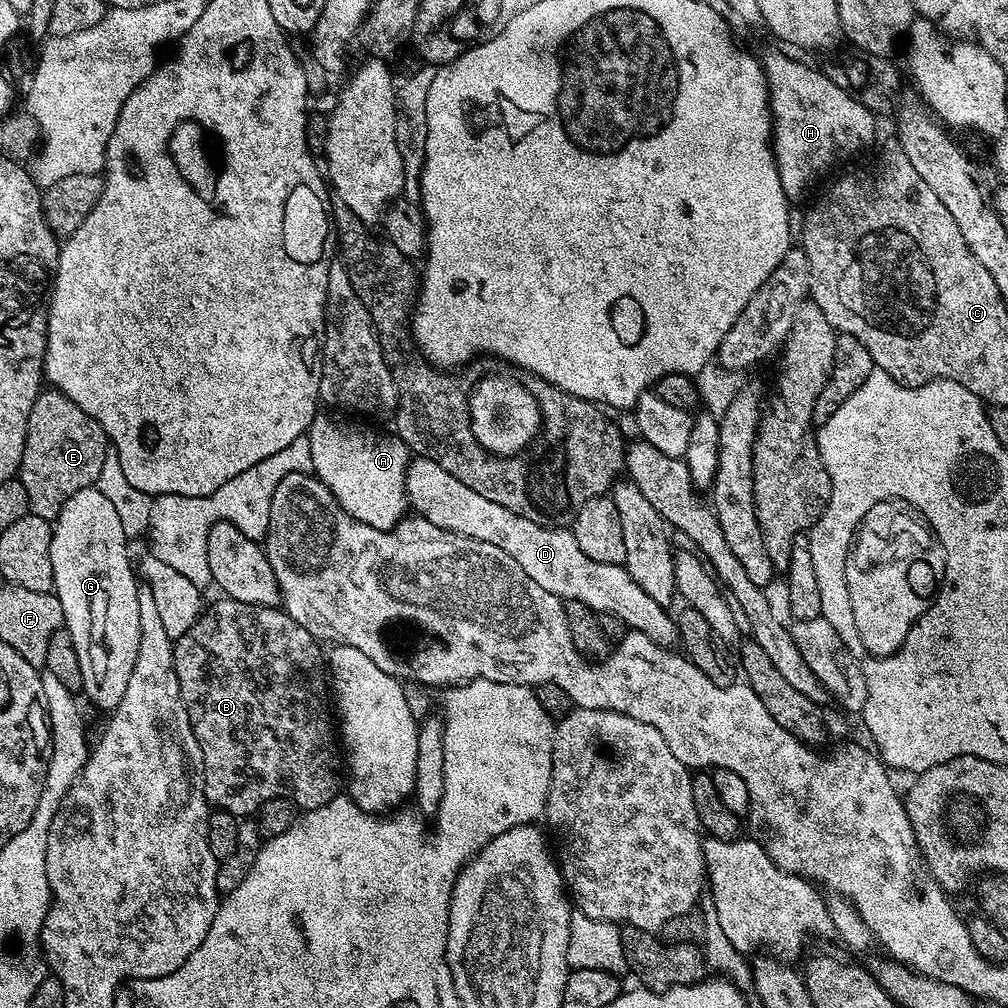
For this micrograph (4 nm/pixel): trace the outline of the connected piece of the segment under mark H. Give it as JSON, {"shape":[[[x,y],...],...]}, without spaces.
{"shape":[[[784,52],[762,56],[764,82],[768,86],[768,109],[772,112],[772,153],[778,166],[778,178],[789,201],[796,199],[827,170],[831,164],[860,152],[876,136],[877,117],[846,90],[834,86],[819,67],[811,68]]]}

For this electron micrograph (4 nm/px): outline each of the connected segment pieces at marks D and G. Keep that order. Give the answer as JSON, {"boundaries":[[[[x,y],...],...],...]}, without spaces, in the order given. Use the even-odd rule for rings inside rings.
{"boundaries":[[[[416,456],[409,463],[404,485],[413,513],[447,532],[490,542],[490,546],[506,550],[506,554],[510,554],[510,558],[518,562],[518,566],[522,566],[538,586],[550,590],[550,594],[563,601],[586,602],[586,606],[598,614],[614,614],[622,618],[631,631],[646,634],[660,647],[670,648],[679,641],[675,619],[671,614],[669,616],[662,604],[650,598],[634,578],[630,578],[628,569],[619,564],[599,564],[594,562],[594,558],[586,558],[567,527],[547,528],[538,522],[530,522],[530,518],[522,518],[506,510],[506,506],[482,498],[482,494],[474,494],[470,486],[462,486],[454,474],[446,474],[446,470],[428,456]]],[[[96,487],[83,488],[78,490],[62,506],[60,513],[56,515],[52,524],[52,541],[50,542],[50,566],[54,566],[54,582],[52,583],[58,602],[62,602],[62,614],[64,615],[64,627],[68,629],[70,638],[74,638],[74,650],[78,650],[78,666],[82,666],[82,682],[84,683],[83,695],[88,696],[88,700],[96,708],[111,710],[122,702],[122,694],[126,694],[126,682],[130,682],[130,674],[134,670],[134,662],[138,658],[138,642],[140,641],[140,607],[138,606],[138,594],[140,588],[137,573],[134,571],[134,560],[128,557],[128,544],[130,538],[122,530],[122,521],[118,519],[118,510],[108,499],[106,494],[99,492]]]]}

